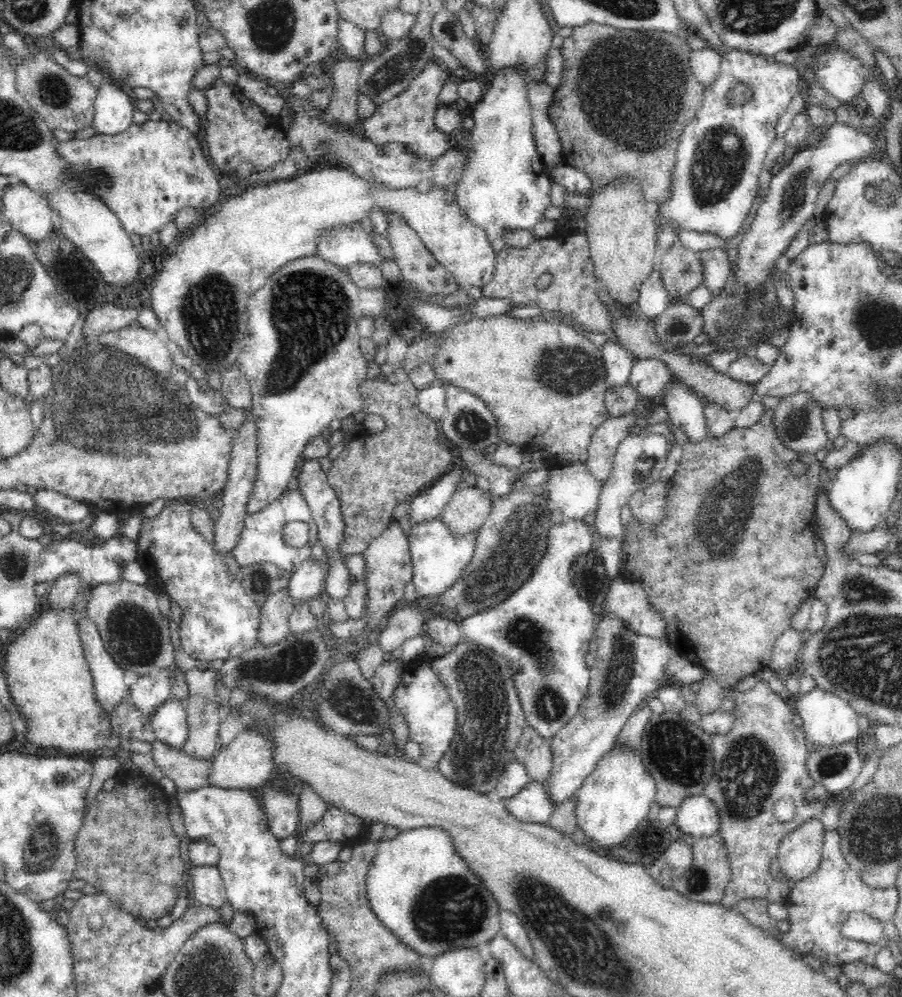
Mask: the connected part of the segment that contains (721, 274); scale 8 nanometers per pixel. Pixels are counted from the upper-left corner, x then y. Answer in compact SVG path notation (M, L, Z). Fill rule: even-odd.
M716 247L700 251L703 259L704 282L713 294L721 292L730 276L730 256L724 247Z

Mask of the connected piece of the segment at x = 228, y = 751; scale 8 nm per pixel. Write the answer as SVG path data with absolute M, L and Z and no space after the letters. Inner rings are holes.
M244 728L229 745L216 751L209 767L208 782L213 787L225 789L258 789L272 778L274 766L268 737L253 728Z

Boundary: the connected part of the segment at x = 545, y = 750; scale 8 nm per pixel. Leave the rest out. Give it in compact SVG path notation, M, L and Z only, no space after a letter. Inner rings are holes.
M527 724L513 753L514 760L526 765L529 779L541 782L549 775L553 763L551 752L551 739L540 736Z

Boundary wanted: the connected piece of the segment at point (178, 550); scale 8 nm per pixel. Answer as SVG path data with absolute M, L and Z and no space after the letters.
M170 501L157 516L148 518L143 516L139 537L137 539L136 561L146 571L152 585L166 592L172 602L182 609L183 615L179 626L181 648L193 659L198 660L226 660L238 656L249 648L258 644L257 632L260 626L260 606L252 599L242 586L240 577L229 572L229 568L217 559L217 552L212 544L208 543L199 533L190 520L190 512L194 510L194 503L182 504L182 502Z

